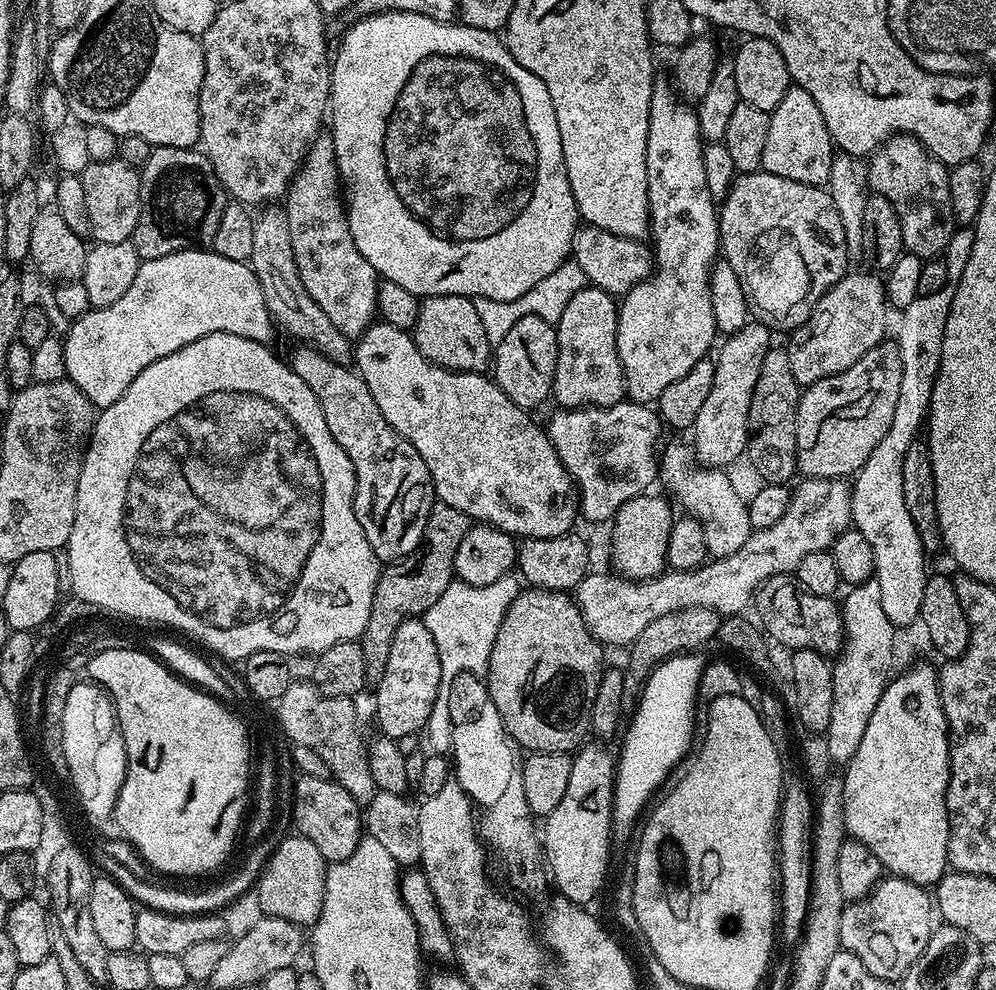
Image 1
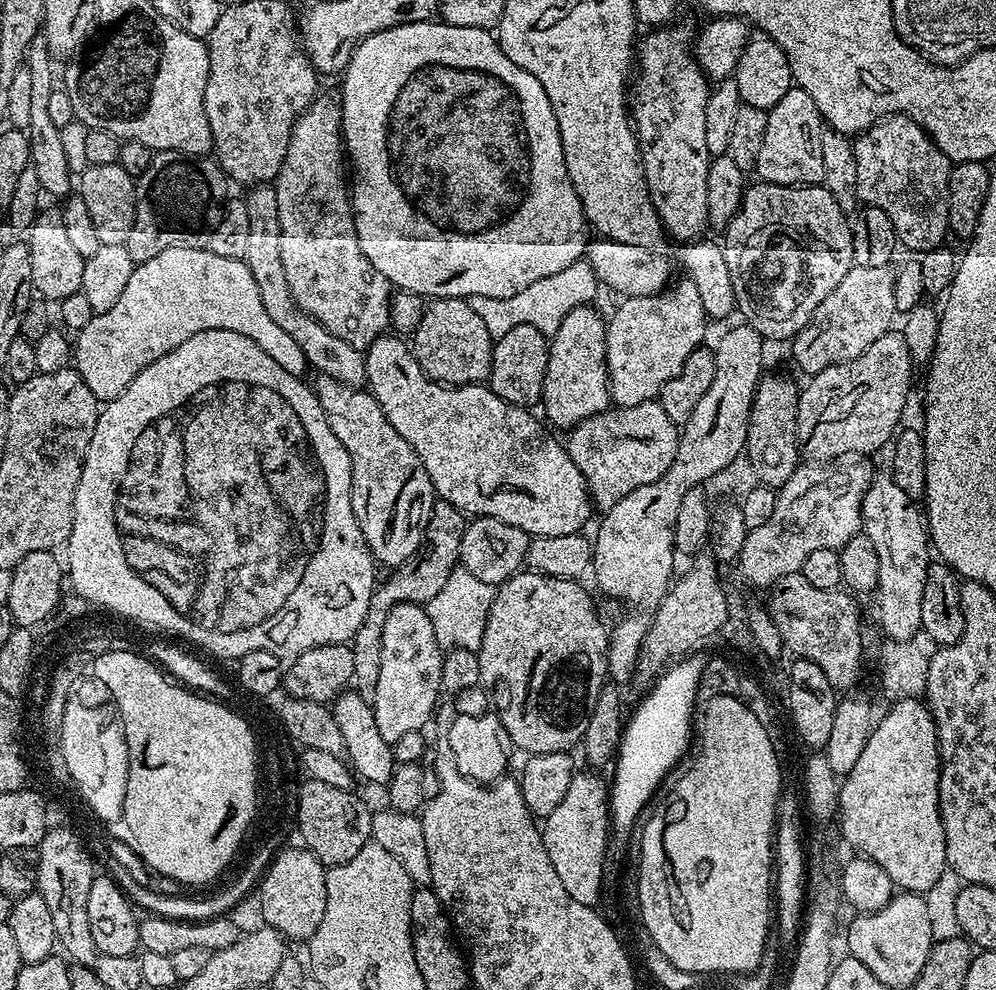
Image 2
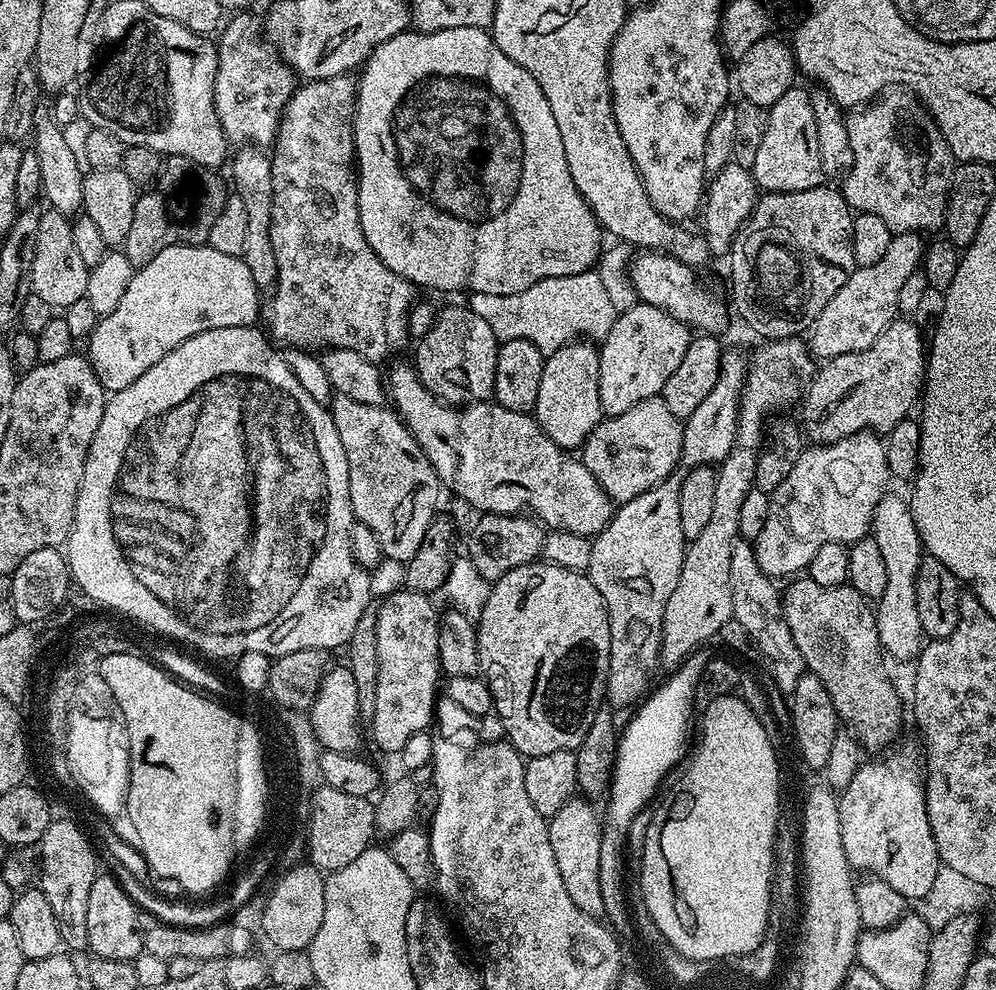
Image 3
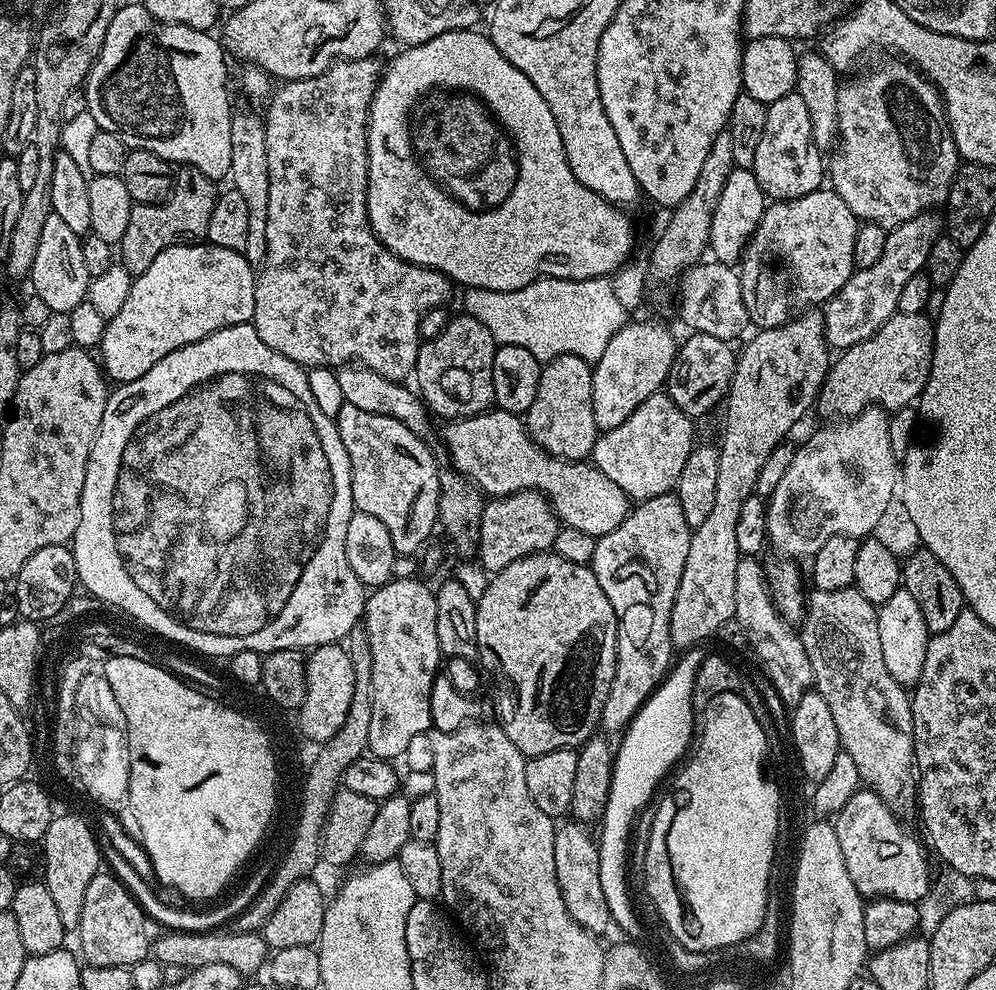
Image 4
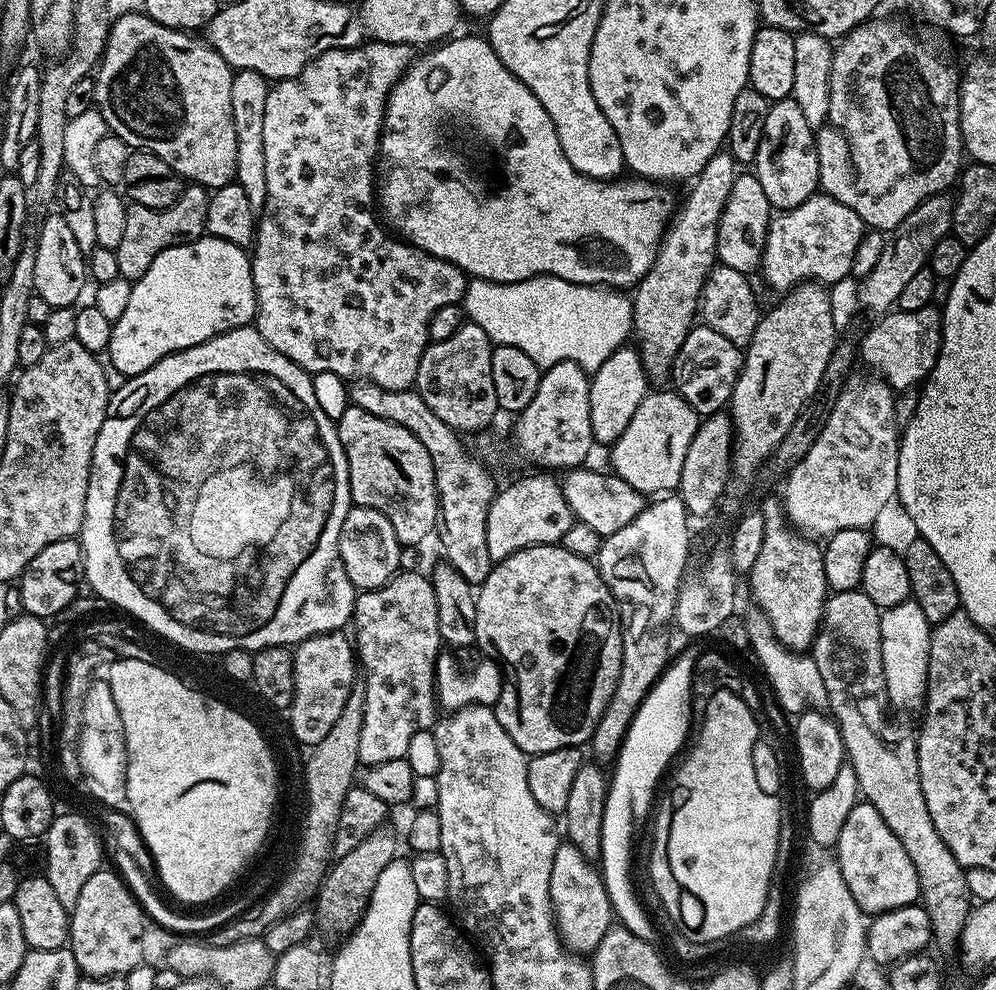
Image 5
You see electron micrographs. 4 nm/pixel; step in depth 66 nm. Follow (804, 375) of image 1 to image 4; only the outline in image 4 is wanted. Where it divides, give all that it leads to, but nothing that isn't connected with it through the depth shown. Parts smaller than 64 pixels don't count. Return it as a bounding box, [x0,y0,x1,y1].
[823,210,942,350]

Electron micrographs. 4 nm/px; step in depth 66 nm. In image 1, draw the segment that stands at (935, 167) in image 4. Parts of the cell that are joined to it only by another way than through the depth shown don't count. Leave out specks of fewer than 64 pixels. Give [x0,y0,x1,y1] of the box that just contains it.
[866,135,958,258]

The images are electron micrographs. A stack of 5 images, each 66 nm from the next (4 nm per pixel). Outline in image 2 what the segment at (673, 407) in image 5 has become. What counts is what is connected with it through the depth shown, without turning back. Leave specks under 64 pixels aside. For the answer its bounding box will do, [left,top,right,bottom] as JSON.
[566,399,680,510]

